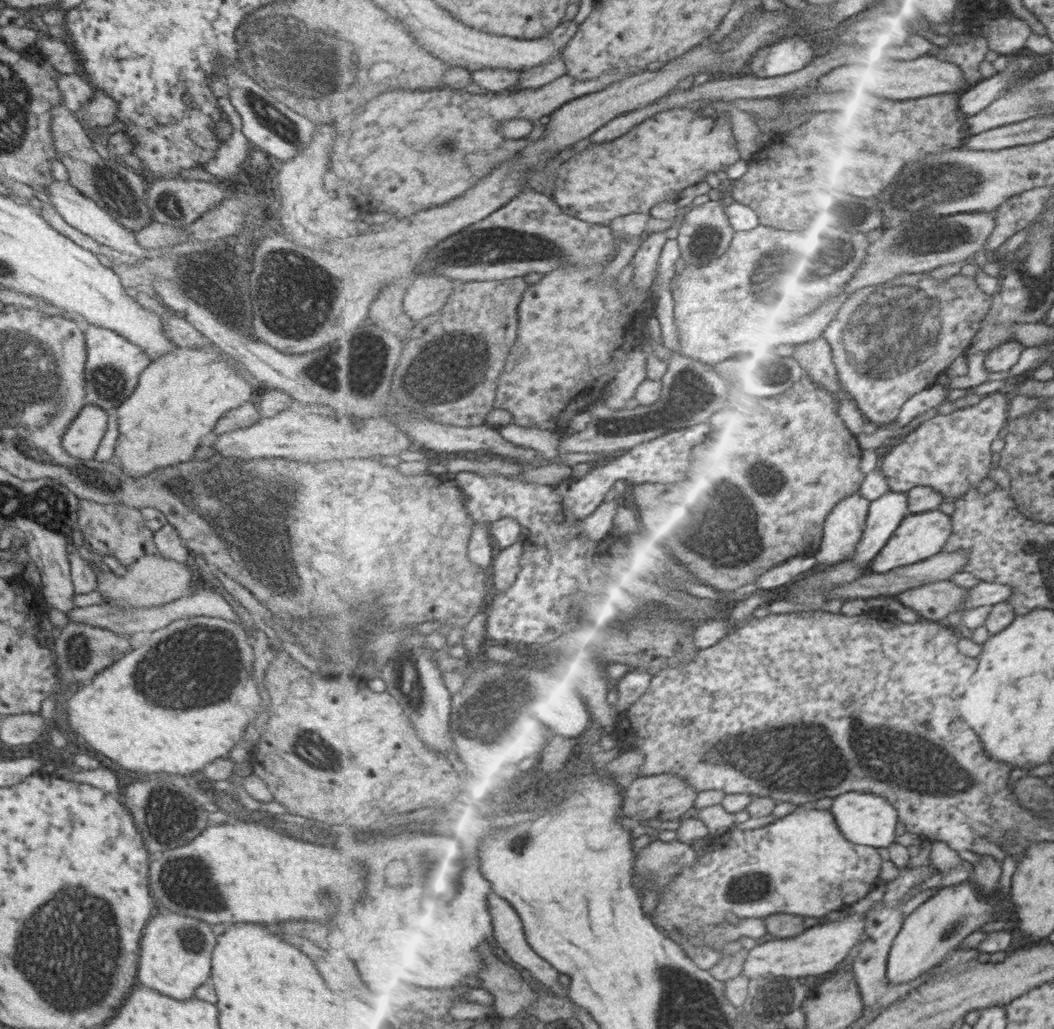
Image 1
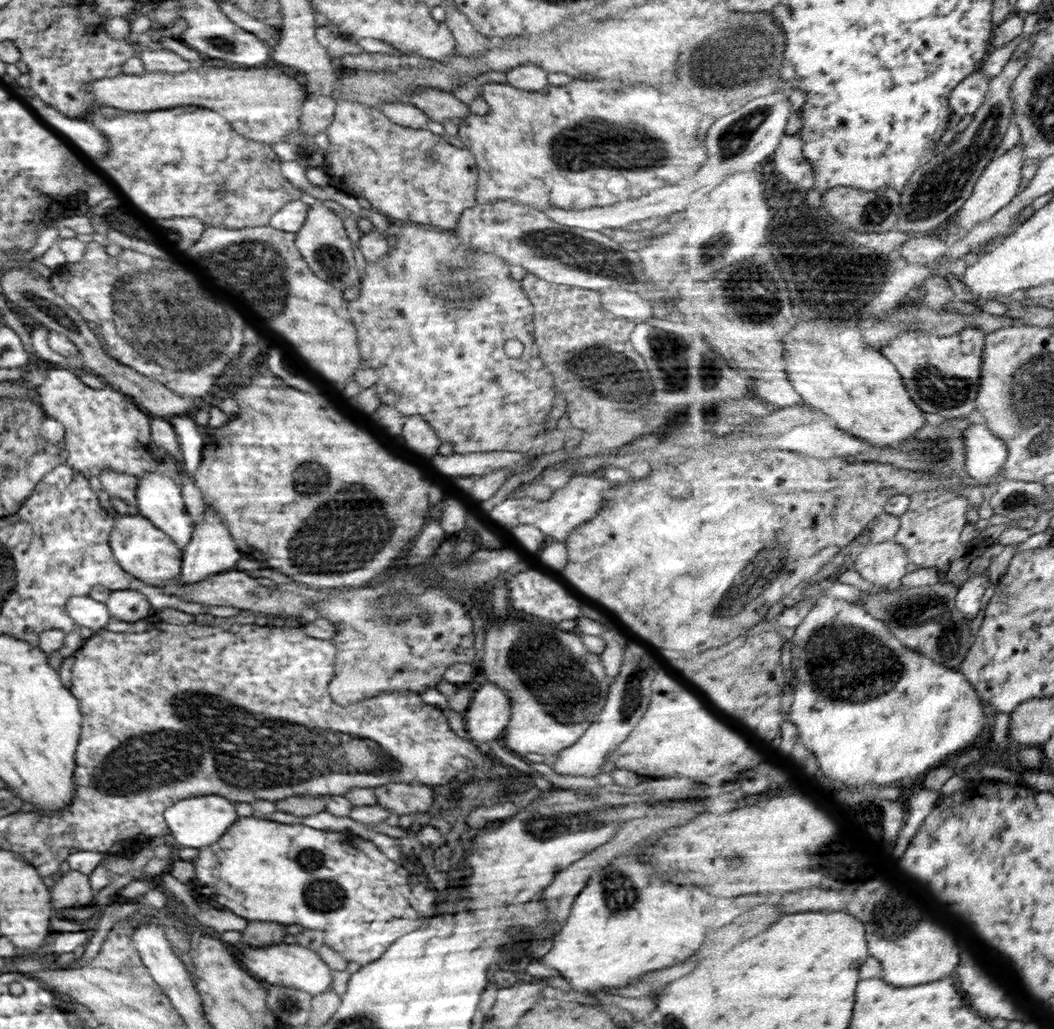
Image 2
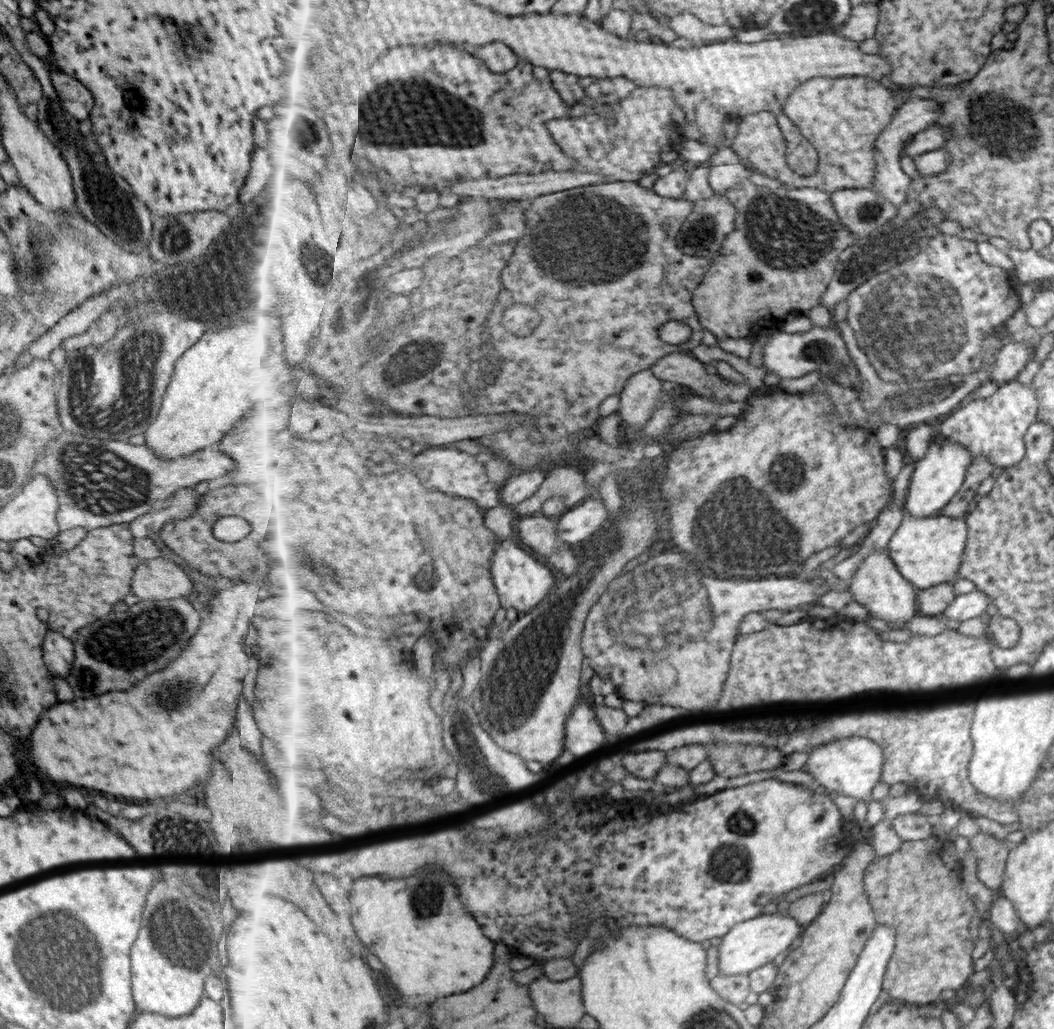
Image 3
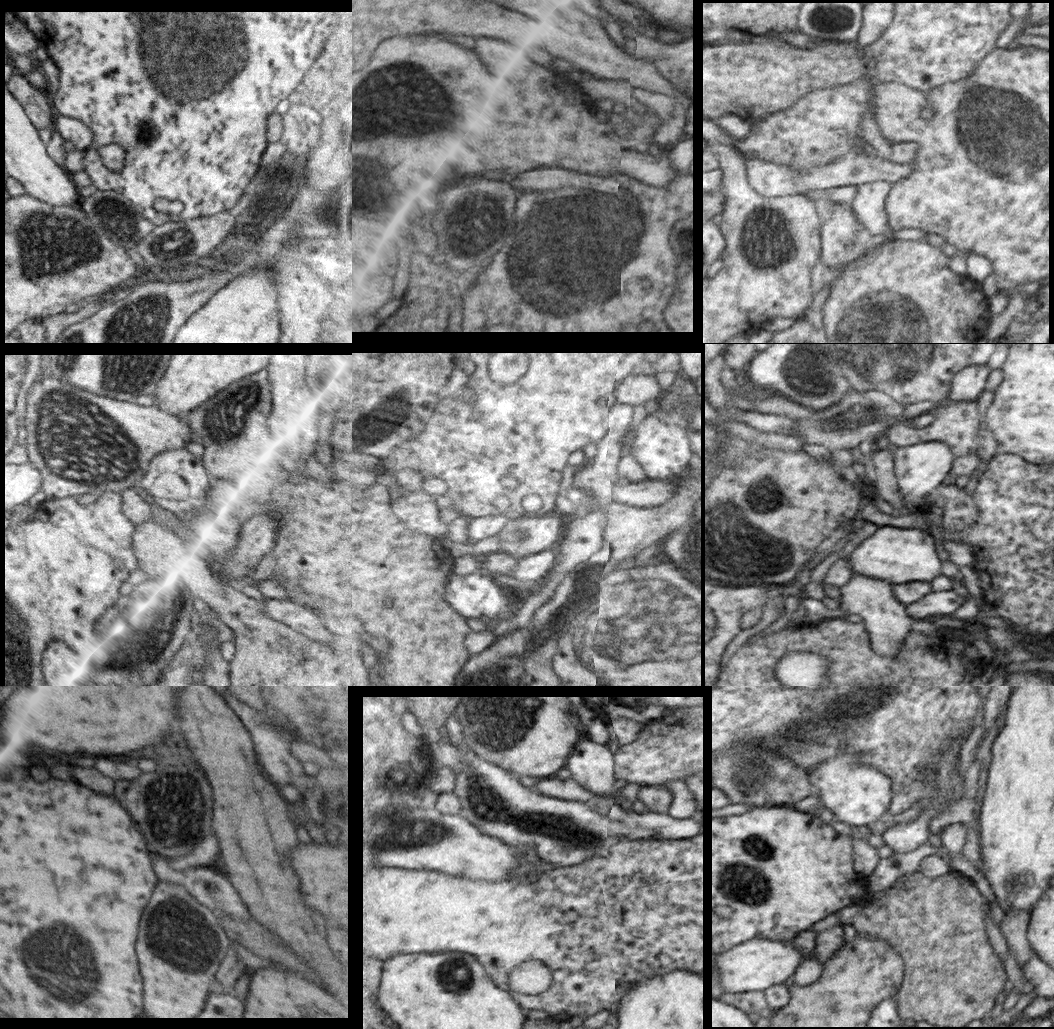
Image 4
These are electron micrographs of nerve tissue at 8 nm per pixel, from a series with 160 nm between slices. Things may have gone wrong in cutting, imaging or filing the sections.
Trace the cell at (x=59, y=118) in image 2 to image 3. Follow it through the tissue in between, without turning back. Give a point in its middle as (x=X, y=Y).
(x=920, y=114)

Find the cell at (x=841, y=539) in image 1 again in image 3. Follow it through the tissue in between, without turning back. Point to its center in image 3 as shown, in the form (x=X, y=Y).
(x=878, y=584)

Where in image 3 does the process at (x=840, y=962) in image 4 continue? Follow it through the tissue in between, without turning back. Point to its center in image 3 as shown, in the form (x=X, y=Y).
(x=813, y=980)

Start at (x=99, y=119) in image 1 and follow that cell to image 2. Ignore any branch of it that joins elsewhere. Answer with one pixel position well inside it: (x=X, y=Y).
(x=963, y=100)

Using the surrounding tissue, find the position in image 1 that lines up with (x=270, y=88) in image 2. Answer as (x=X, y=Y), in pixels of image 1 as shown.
(x=752, y=95)

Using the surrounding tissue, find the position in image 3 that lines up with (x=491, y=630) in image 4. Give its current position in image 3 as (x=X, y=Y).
(x=516, y=609)

